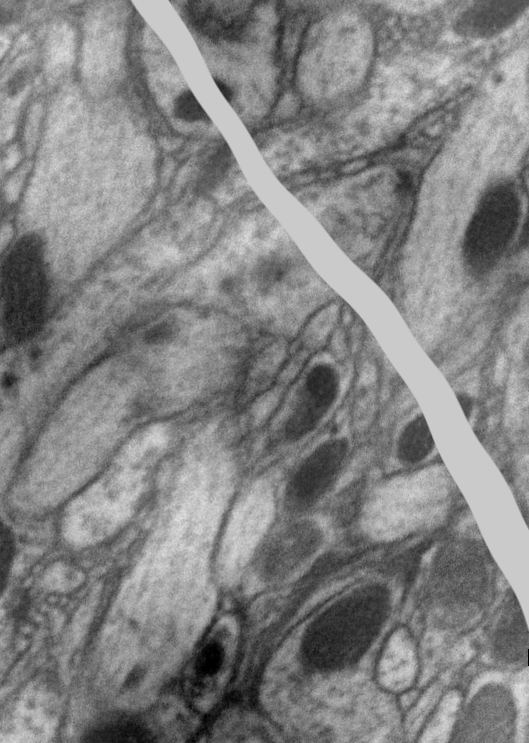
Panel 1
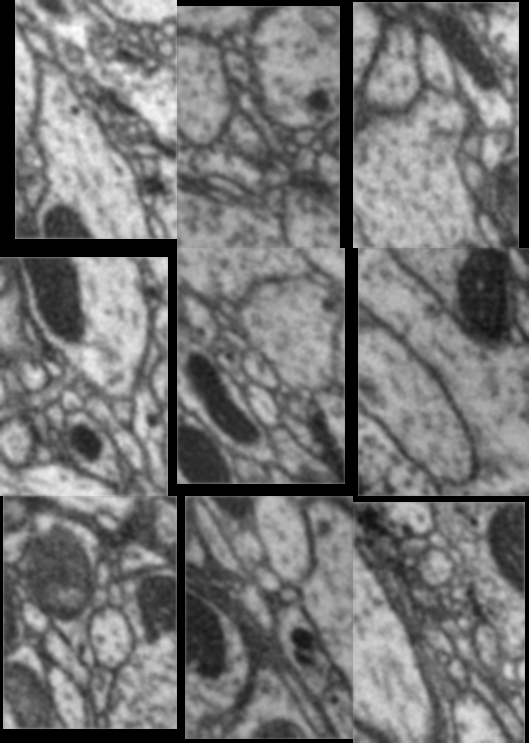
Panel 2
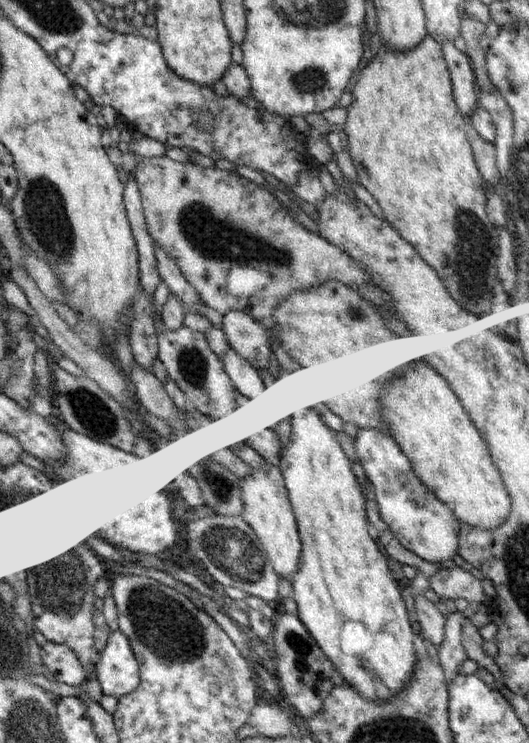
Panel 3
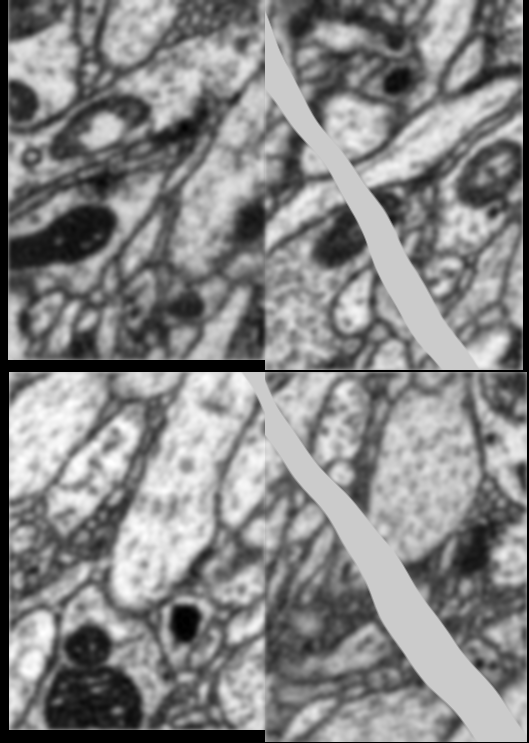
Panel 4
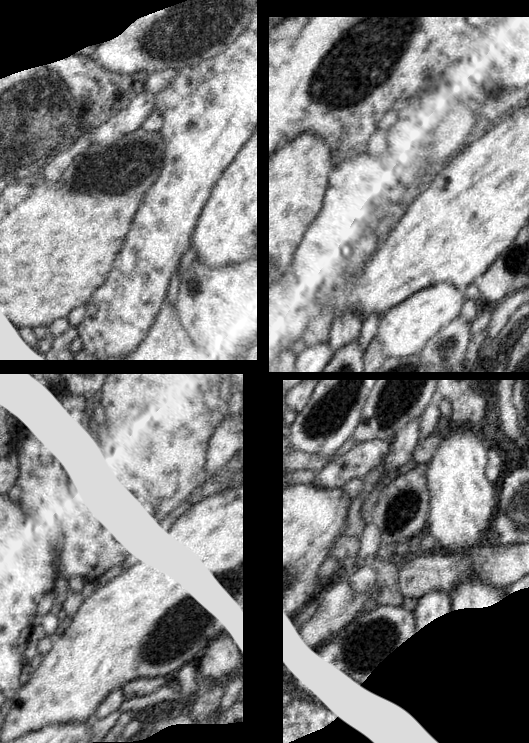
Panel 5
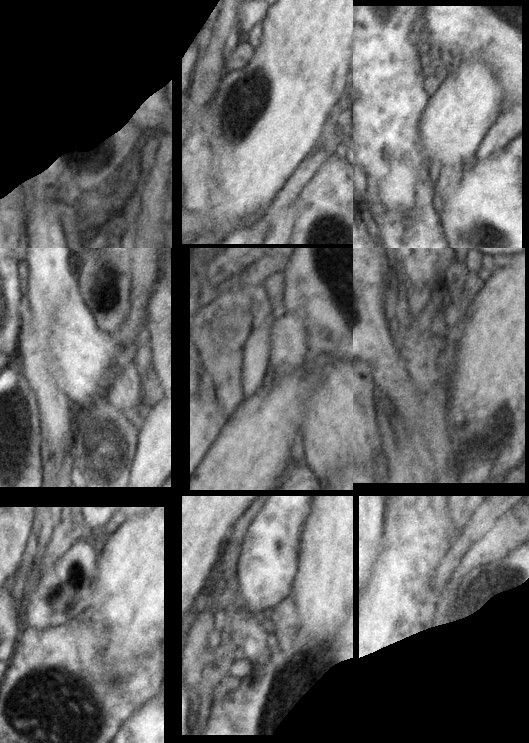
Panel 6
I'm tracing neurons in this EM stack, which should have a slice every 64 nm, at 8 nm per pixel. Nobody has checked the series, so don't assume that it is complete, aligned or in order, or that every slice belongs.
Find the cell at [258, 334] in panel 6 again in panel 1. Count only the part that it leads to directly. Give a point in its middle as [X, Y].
[263, 408]

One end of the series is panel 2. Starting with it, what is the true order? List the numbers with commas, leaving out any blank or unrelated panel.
2, 5, 1, 3, 6, 4

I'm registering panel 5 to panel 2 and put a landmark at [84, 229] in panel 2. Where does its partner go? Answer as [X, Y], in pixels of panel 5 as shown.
[166, 619]

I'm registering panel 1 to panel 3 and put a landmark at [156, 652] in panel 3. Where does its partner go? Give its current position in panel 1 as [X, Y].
[356, 653]

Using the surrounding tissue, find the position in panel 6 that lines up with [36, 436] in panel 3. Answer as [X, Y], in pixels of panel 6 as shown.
[47, 260]

